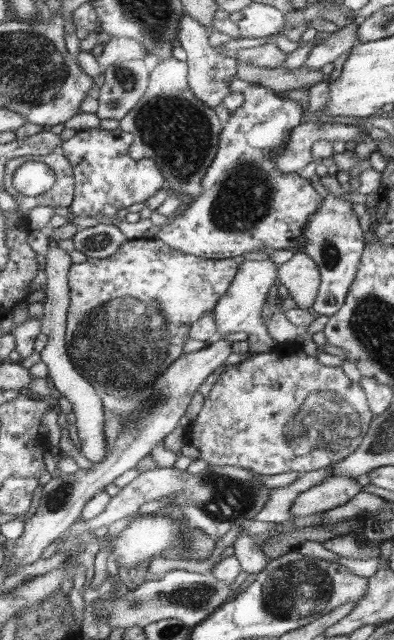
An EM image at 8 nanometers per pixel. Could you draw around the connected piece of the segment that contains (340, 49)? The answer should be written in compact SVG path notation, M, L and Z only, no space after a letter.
M356 18L346 27L332 33L330 38L323 40L314 46L309 53L303 66L306 69L321 70L328 63L334 63L338 57L358 44L357 26L359 22Z

